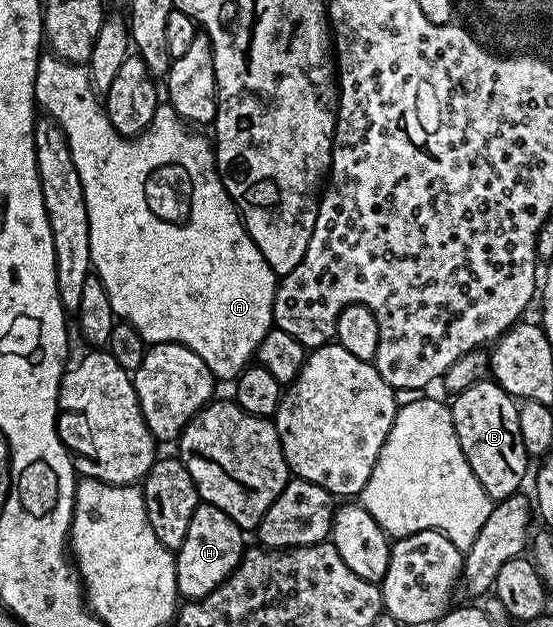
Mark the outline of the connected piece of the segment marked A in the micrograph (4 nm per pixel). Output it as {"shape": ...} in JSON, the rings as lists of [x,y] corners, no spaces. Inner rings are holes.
{"shape":[[[44,54],[41,55],[40,61],[38,62],[38,70],[36,71],[36,77],[34,78],[34,94],[36,95],[36,106],[41,113],[47,114],[52,121],[54,121],[62,130],[62,134],[66,138],[68,143],[68,149],[70,154],[74,158],[74,170],[78,170],[78,178],[82,178],[82,194],[86,198],[86,214],[88,215],[88,225],[90,226],[90,258],[92,259],[91,271],[95,275],[100,277],[102,286],[106,290],[106,294],[110,298],[110,306],[114,310],[114,314],[125,324],[132,325],[133,330],[140,335],[141,339],[144,341],[145,345],[151,346],[153,344],[181,344],[186,346],[190,350],[194,350],[194,354],[198,354],[198,358],[202,358],[202,362],[206,362],[206,366],[211,370],[213,377],[217,381],[228,380],[228,382],[235,381],[236,377],[244,371],[245,368],[249,367],[253,363],[256,351],[260,349],[260,343],[266,338],[266,334],[272,329],[272,311],[274,310],[274,294],[276,293],[276,286],[278,283],[278,277],[275,270],[269,266],[266,262],[266,258],[262,258],[262,250],[258,250],[258,246],[254,242],[254,238],[250,238],[250,234],[246,230],[244,225],[244,220],[240,216],[240,212],[236,208],[236,203],[230,198],[230,194],[226,190],[226,186],[222,186],[222,178],[218,173],[216,173],[216,154],[213,145],[204,136],[199,136],[199,131],[193,130],[185,122],[180,115],[172,109],[171,104],[164,102],[159,105],[154,114],[154,118],[150,122],[150,126],[145,132],[141,132],[139,136],[133,138],[130,136],[123,136],[118,134],[118,130],[114,130],[114,126],[110,122],[107,112],[104,110],[104,106],[101,97],[98,95],[97,91],[92,85],[92,79],[89,76],[89,69],[87,67],[78,64],[69,64],[68,61],[60,59],[59,56],[55,54]]]}

